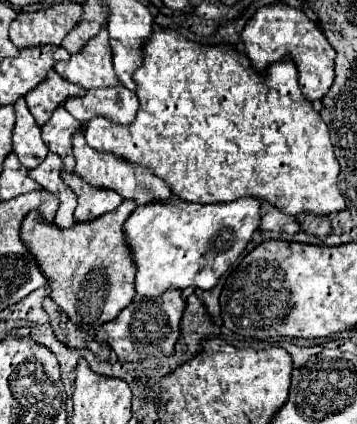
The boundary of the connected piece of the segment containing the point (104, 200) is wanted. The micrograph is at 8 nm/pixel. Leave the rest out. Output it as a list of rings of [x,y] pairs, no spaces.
[[[62,171],[62,173],[68,187],[72,187],[72,191],[78,195],[78,207],[74,213],[76,219],[96,219],[96,215],[114,211],[122,203],[116,191],[104,187],[92,187],[76,171]]]

